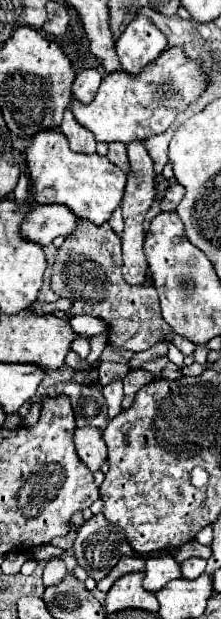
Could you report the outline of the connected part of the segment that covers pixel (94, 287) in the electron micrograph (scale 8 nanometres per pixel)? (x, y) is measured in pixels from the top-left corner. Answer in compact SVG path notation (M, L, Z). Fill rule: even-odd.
M77 219L77 229L57 247L51 289L63 299L69 299L73 307L67 317L91 315L103 319L109 327L109 345L125 351L145 351L161 341L171 341L183 355L191 355L195 345L185 341L169 329L161 317L159 297L155 287L131 287L121 275L121 239L113 233L109 223L95 227L91 221Z

